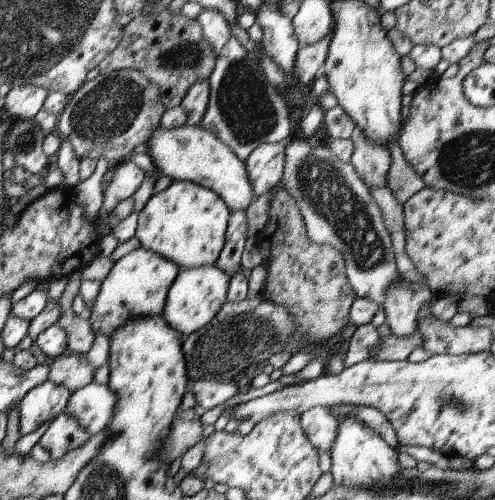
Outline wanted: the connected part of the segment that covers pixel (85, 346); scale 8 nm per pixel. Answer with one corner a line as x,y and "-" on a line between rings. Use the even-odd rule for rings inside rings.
81,270
73,272
67,276
67,284
59,296
59,306
61,306
61,314
57,318
57,324
65,330
67,334
67,352
71,354
79,354
85,356
93,344
93,330
89,320
81,320
77,314
73,314
73,298
77,296
79,290
79,282
81,282

